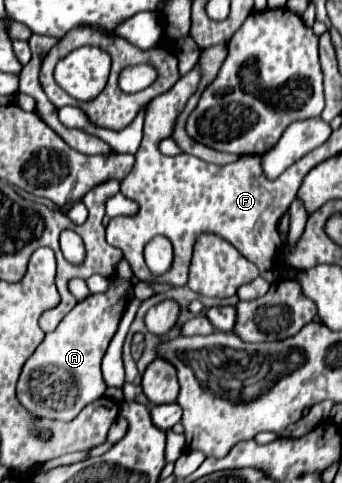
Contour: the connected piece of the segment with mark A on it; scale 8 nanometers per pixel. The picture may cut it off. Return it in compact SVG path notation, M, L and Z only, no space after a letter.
M113 275L107 281L109 289L79 301L73 309L79 309L81 315L65 315L57 329L45 335L41 345L23 365L17 381L17 399L33 417L71 421L85 405L105 395L107 385L101 377L101 359L117 333L131 287L131 281L119 275Z

